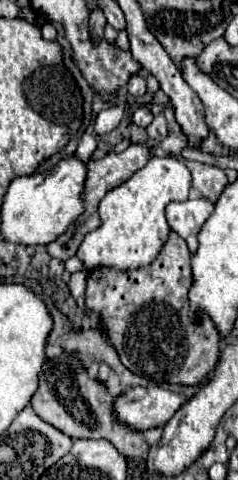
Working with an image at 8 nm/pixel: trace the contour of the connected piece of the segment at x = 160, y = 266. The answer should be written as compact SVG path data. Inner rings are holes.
M175 232L169 234L169 240L161 248L159 256L153 260L153 264L145 268L135 270L119 270L101 266L89 272L87 278L87 292L85 292L85 306L89 312L97 312L101 316L101 326L117 350L121 362L125 368L129 368L133 374L139 374L147 380L153 380L157 384L169 382L169 384L187 384L195 386L203 382L209 372L215 368L219 360L219 344L221 334L217 326L205 316L203 312L197 312L195 318L191 318L189 308L189 288L193 286L193 272L191 272L191 252L181 236Z

